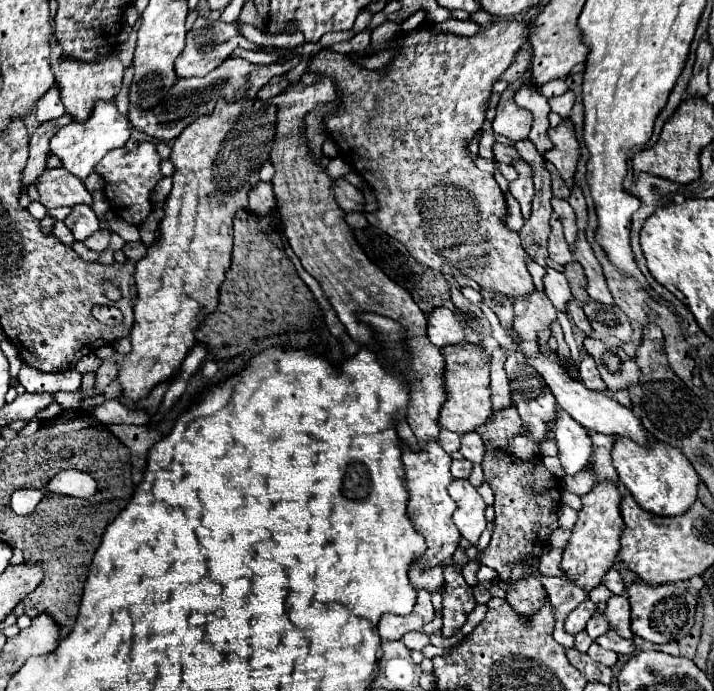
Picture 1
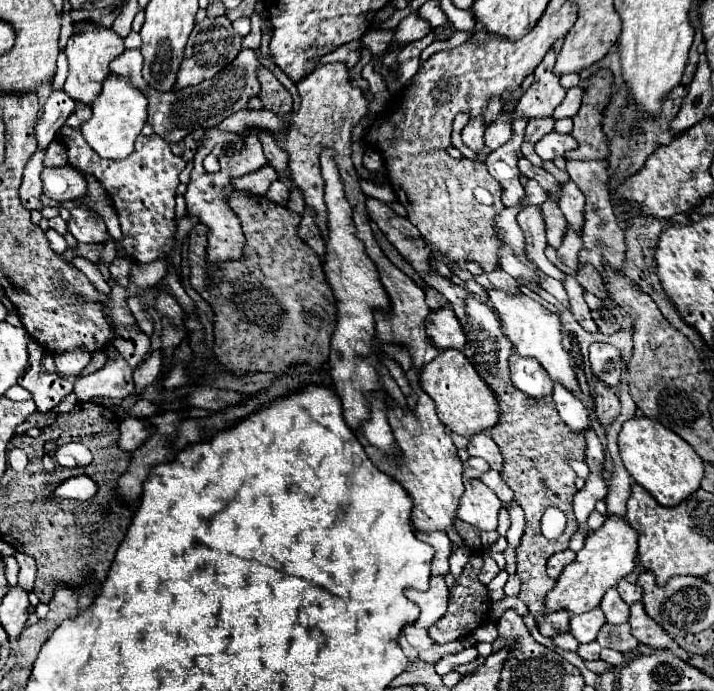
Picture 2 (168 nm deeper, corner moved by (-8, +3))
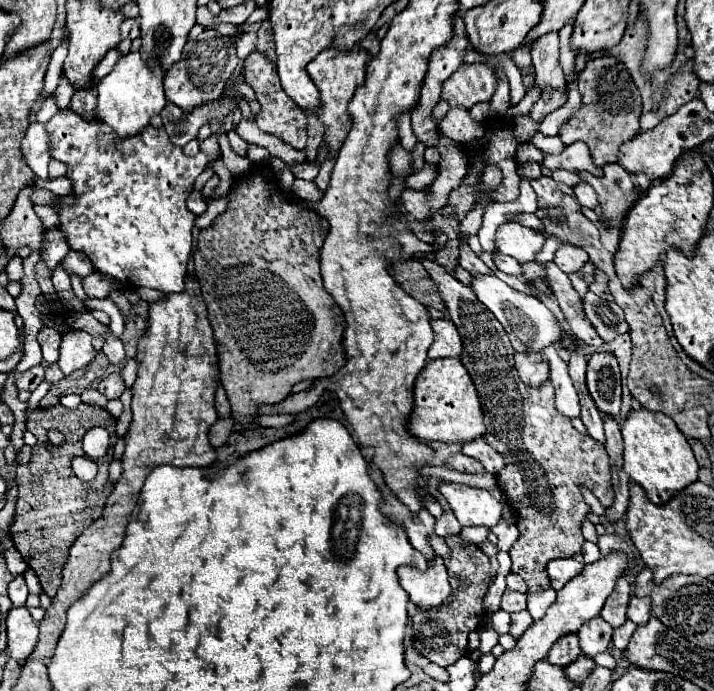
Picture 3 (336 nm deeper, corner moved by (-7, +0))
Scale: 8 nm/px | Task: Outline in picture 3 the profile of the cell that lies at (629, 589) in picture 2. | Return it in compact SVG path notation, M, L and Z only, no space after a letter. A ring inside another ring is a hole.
M631 597L629 607L627 607L627 617L635 623L635 625L645 625L651 617L651 601L649 597Z

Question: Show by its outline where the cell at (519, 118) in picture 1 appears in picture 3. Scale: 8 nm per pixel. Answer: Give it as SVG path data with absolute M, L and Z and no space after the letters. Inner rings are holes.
M557 31L547 33L533 41L531 45L531 59L537 71L535 87L543 89L545 85L551 85L553 89L563 91L565 89L565 75L559 65L559 35Z

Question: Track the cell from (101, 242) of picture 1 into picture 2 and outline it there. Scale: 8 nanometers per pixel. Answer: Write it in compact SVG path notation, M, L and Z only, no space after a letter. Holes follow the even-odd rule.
M78 244L78 256L84 256L92 262L98 262L102 256L104 244Z

